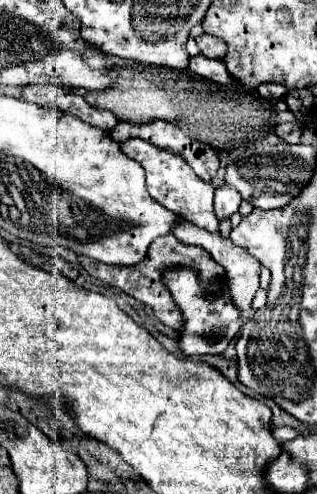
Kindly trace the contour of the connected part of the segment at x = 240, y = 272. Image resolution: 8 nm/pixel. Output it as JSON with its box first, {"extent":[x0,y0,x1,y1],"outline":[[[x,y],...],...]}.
{"extent":[173,219,261,317],"outline":[[[185,219],[173,229],[173,235],[175,235],[177,239],[181,239],[183,243],[189,243],[189,245],[201,245],[201,247],[209,249],[211,257],[213,257],[213,259],[225,269],[225,273],[229,275],[227,279],[229,279],[231,299],[233,299],[233,303],[239,307],[239,311],[241,311],[243,317],[245,317],[247,311],[251,309],[251,299],[255,297],[255,293],[257,293],[257,289],[259,289],[259,273],[261,273],[259,261],[257,261],[253,255],[249,255],[245,249],[233,245],[229,239],[223,239],[221,235],[209,233],[209,231],[205,231],[205,229],[199,229],[199,227],[191,225],[191,223],[185,221]]]}

